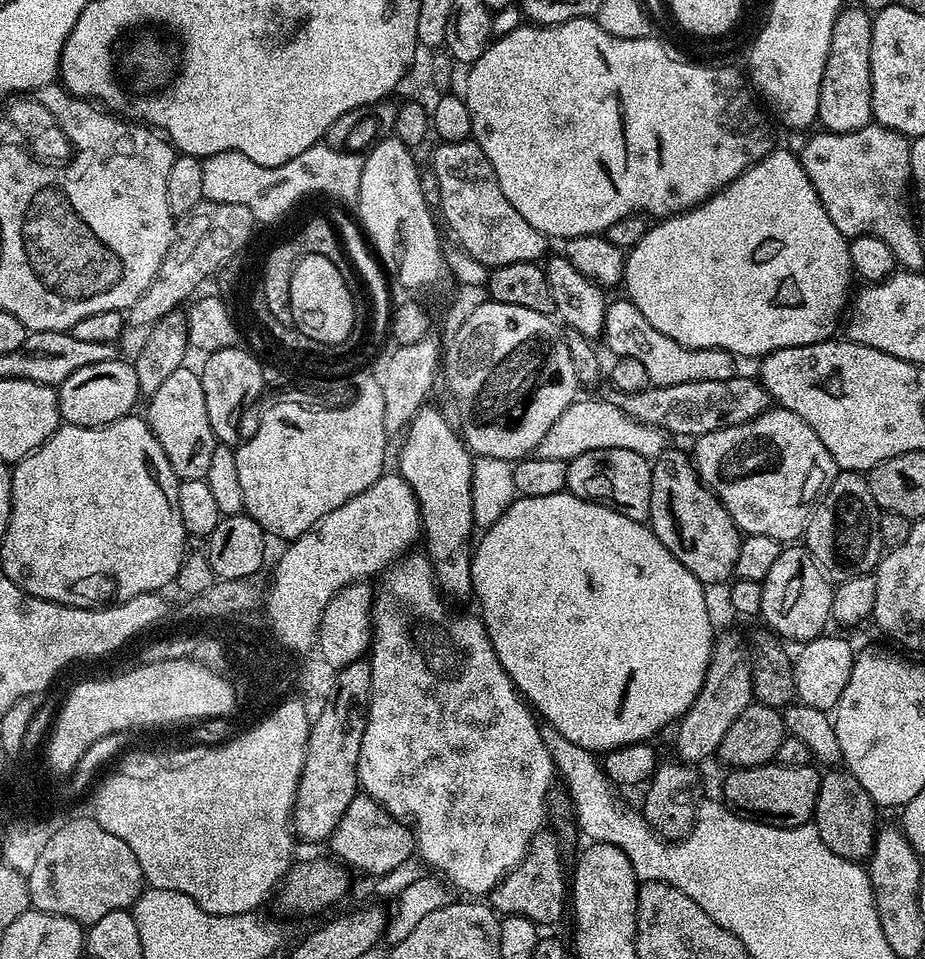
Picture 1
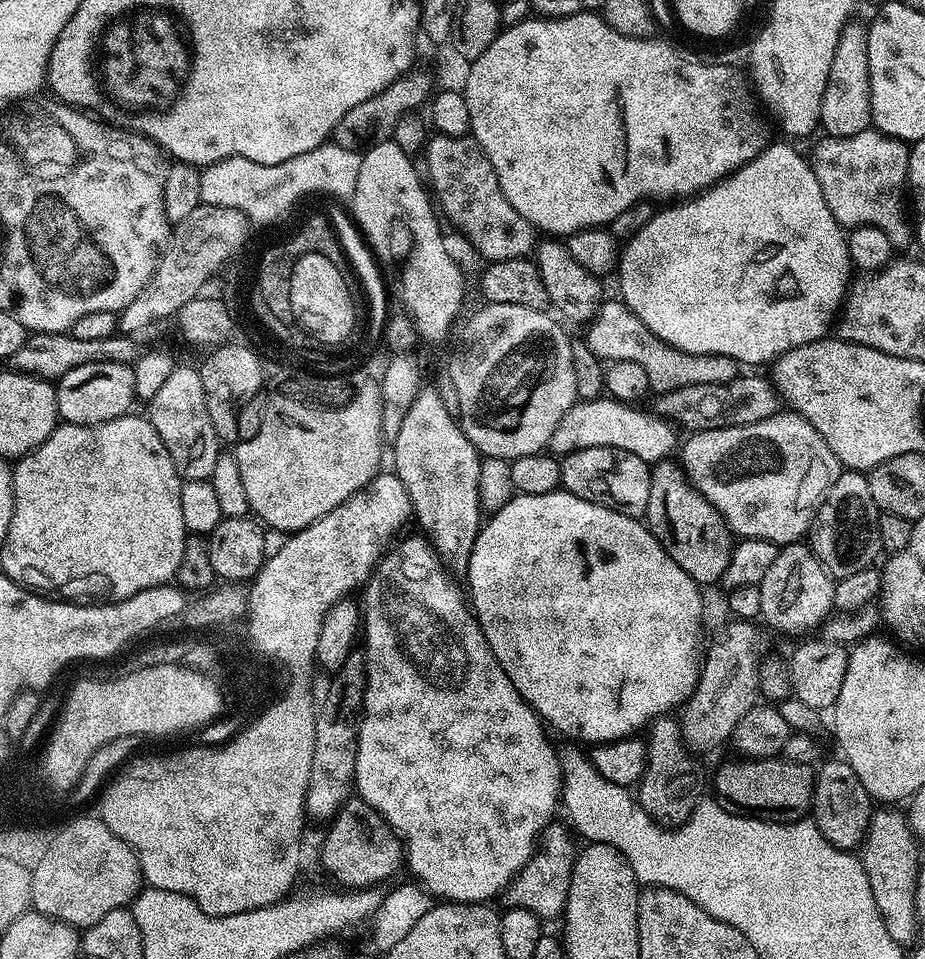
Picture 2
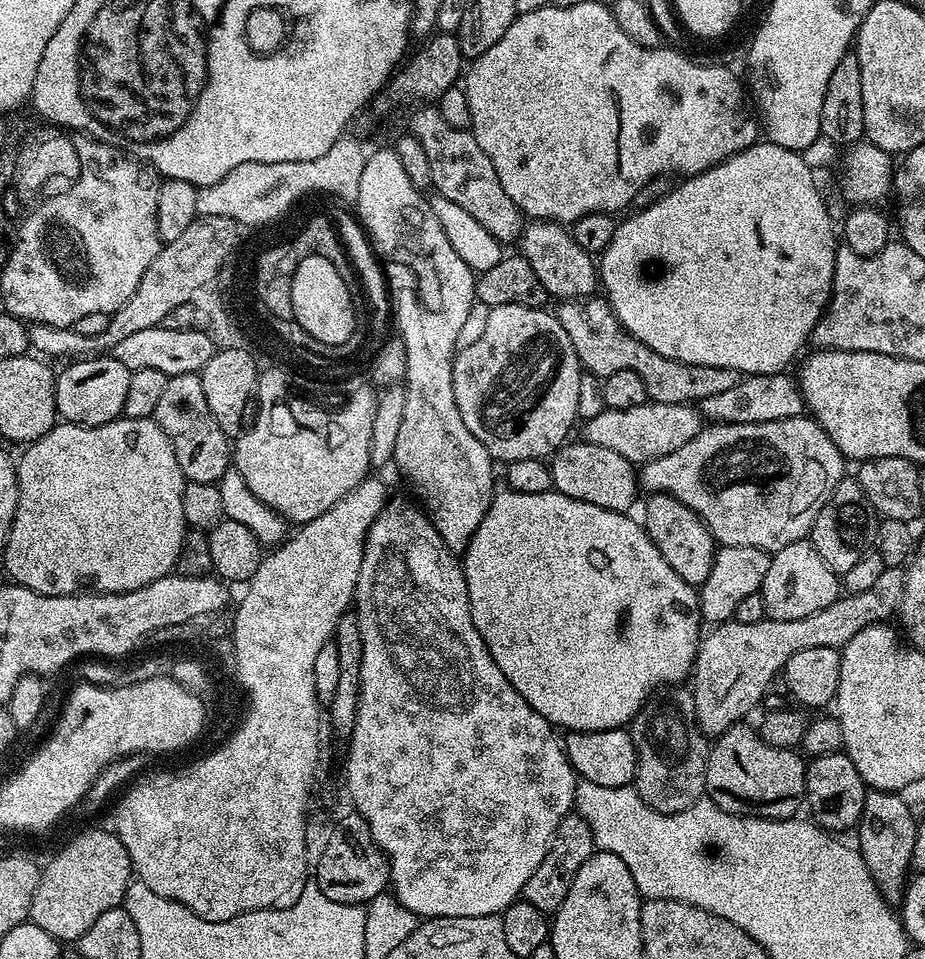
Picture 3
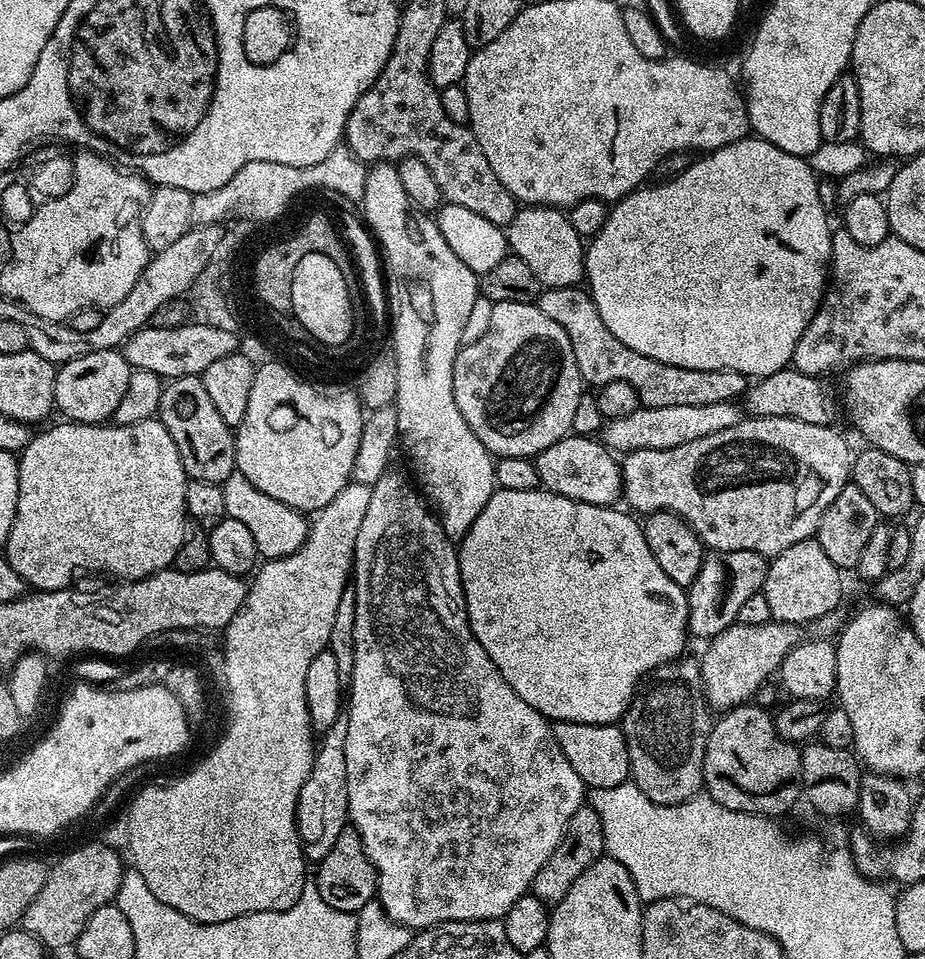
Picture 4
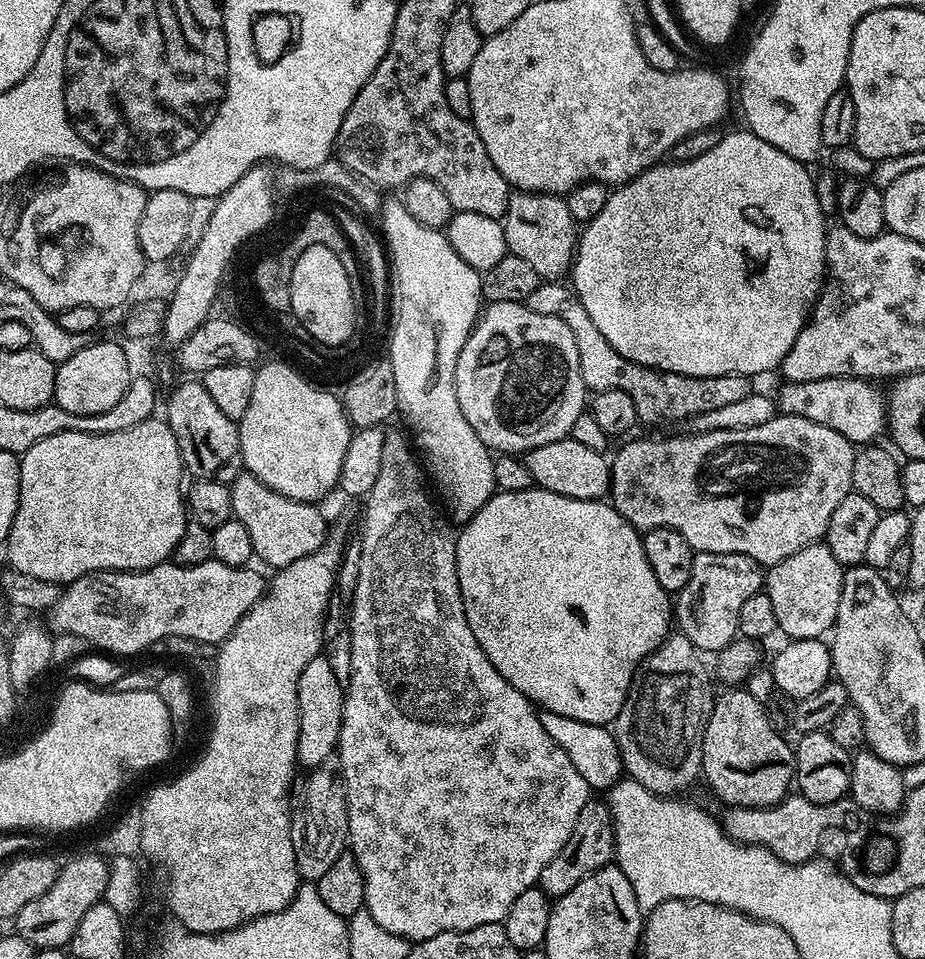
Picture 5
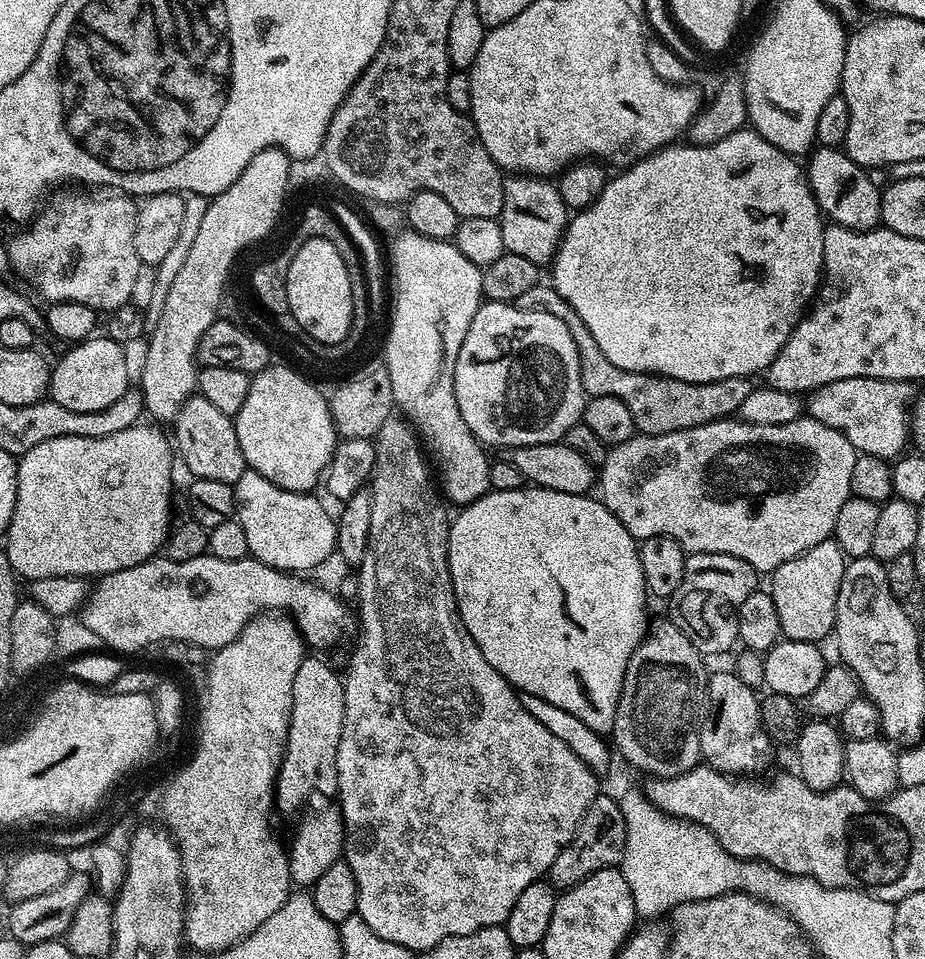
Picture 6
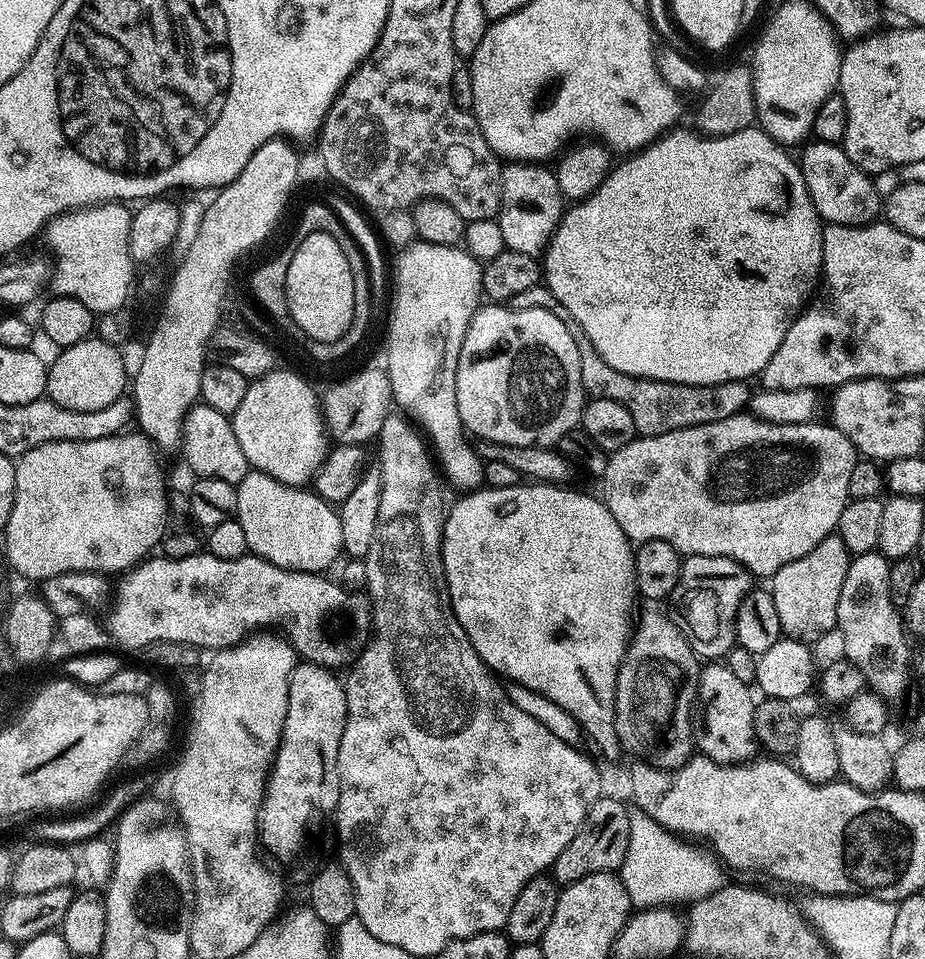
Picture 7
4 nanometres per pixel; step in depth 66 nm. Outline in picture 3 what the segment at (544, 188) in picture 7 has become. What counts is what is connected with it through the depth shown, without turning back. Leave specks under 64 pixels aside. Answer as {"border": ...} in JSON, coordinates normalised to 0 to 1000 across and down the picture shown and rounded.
{"border":[[[575,229],[568,233],[560,251],[561,262],[577,277],[577,286],[582,286],[582,294],[590,298],[594,310],[602,314],[625,313],[636,311],[646,300],[646,275],[641,264],[629,261],[625,252],[621,252],[617,241],[600,229]]]}

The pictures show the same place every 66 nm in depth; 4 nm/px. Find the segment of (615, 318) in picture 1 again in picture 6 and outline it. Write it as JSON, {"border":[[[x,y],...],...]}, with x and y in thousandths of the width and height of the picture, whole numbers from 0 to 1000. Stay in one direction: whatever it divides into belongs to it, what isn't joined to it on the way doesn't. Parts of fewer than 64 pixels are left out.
{"border":[[[596,295],[579,296],[556,316],[564,323],[583,323],[590,327],[599,327],[599,332],[610,337],[612,344],[616,344],[616,352],[621,352],[621,361],[625,365],[632,414],[658,413],[677,419],[681,433],[685,435],[688,449],[693,455],[724,453],[729,448],[742,448],[773,438],[795,435],[802,419],[806,419],[806,415],[813,410],[815,400],[808,392],[781,394],[772,398],[737,398],[733,394],[711,392],[708,388],[678,388],[664,382],[664,377],[659,377],[659,373],[655,373],[655,369],[646,365],[642,348],[634,344],[629,332],[625,332],[623,324],[602,307]]]}

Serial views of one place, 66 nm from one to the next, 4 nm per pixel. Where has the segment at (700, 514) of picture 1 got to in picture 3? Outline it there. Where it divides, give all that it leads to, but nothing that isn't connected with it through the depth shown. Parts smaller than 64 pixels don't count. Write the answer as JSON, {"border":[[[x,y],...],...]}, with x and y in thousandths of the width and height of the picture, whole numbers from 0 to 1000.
{"border":[[[710,513],[699,518],[701,527],[696,530],[694,545],[696,554],[711,569],[716,582],[724,586],[724,591],[733,603],[737,603],[743,609],[756,611],[768,603],[768,592],[772,590],[775,566],[770,560],[770,554],[761,546],[761,542],[746,528],[742,528],[720,513]]]}

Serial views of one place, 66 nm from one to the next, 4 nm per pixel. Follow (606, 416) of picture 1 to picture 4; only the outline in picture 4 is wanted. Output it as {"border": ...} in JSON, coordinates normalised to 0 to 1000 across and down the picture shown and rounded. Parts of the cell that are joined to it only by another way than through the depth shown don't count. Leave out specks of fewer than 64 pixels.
{"border":[[[790,417],[771,419],[768,423],[694,423],[677,436],[656,439],[651,447],[651,459],[666,473],[678,473],[685,469],[724,469],[729,465],[750,461],[750,457],[763,457],[763,453],[789,448],[789,444],[799,442],[801,437],[801,422]]]}

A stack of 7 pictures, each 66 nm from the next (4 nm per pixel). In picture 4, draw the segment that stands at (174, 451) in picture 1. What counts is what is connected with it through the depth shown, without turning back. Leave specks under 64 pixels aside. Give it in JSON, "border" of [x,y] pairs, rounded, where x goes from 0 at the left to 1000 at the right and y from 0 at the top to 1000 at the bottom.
{"border":[[[198,392],[181,397],[175,407],[171,437],[179,448],[184,448],[184,457],[188,457],[188,465],[192,465],[199,491],[206,499],[241,506],[242,501],[255,491],[255,456],[252,447],[240,440],[216,393]]]}

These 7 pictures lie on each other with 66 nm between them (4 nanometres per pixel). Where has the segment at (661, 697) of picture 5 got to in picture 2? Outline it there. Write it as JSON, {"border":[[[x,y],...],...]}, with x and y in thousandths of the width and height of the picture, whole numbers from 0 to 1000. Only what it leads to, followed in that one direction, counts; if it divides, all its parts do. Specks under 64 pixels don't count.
{"border":[[[726,745],[710,747],[699,756],[701,789],[696,800],[696,810],[690,819],[690,833],[698,849],[726,861],[739,858],[759,833],[757,801],[752,798],[751,790],[744,785],[746,777],[739,771],[736,752],[732,748],[730,751],[729,748],[730,746]]]}

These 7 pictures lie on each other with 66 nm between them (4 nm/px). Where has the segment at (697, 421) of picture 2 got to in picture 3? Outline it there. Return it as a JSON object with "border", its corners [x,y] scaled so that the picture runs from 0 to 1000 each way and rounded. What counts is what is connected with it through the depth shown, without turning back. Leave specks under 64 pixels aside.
{"border":[[[851,387],[827,392],[805,391],[794,403],[789,403],[789,407],[768,411],[768,415],[756,418],[755,429],[762,439],[770,442],[818,442],[870,433],[871,422],[865,401],[852,391]]]}

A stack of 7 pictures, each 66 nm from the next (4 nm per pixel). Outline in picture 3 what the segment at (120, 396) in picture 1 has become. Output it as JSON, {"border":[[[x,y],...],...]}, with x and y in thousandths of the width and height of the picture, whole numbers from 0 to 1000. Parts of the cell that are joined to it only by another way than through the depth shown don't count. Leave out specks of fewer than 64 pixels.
{"border":[[[105,369],[86,373],[69,389],[61,392],[61,429],[75,442],[88,442],[90,446],[110,444],[120,438],[131,437],[136,419],[136,407],[141,407],[143,389],[132,377],[119,369]]]}

